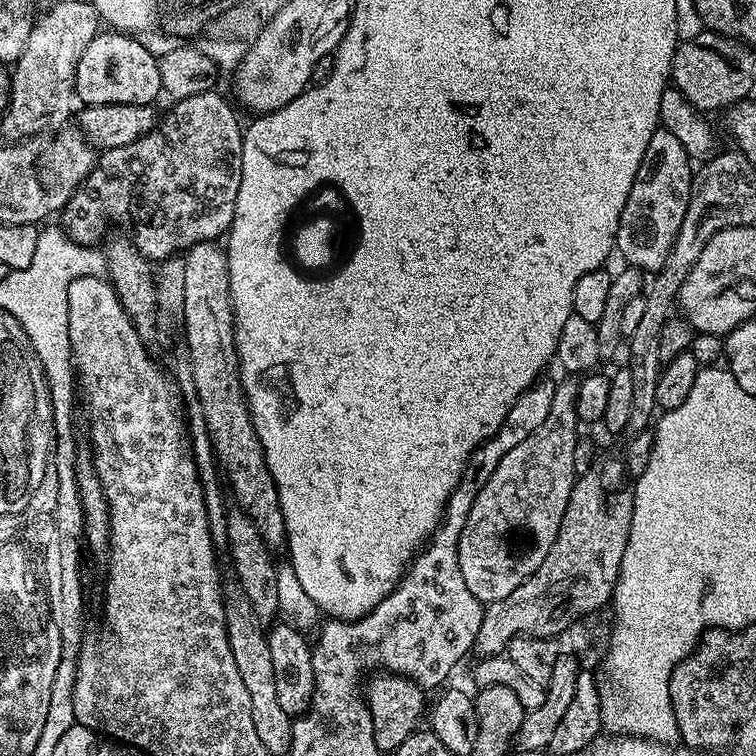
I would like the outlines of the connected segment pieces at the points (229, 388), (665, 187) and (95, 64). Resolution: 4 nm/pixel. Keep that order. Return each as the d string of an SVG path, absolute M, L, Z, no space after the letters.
M219 243L195 244L183 253L184 261L184 344L198 401L202 404L205 425L212 442L212 451L219 467L224 467L223 479L232 487L235 507L254 521L262 538L273 550L286 544L282 506L278 490L258 442L248 400L240 381L240 363L236 353L236 323L230 302L230 270L228 253Z
M665 130L653 132L642 166L638 166L634 186L630 186L630 198L626 198L614 241L615 251L624 255L625 265L648 274L660 271L674 246L678 230L682 230L682 220L686 218L686 206L692 193L693 175L693 161L677 138Z
M115 30L96 33L76 67L76 95L85 105L152 104L155 96L161 95L159 59L136 40L135 35Z

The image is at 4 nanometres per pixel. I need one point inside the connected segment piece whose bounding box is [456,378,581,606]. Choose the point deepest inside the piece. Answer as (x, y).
(515, 519)

